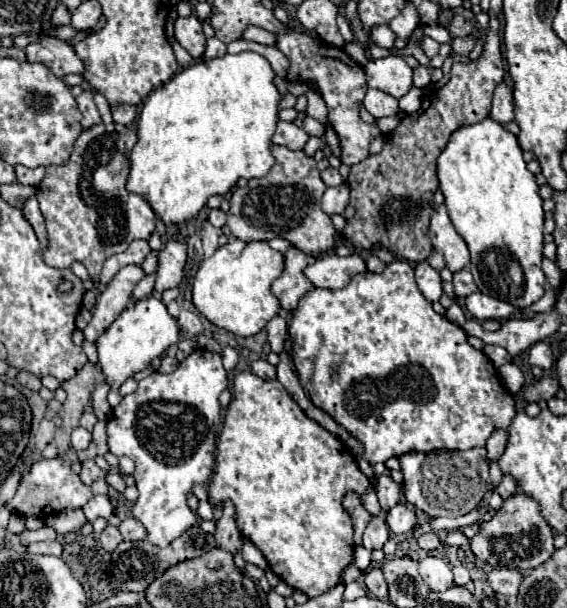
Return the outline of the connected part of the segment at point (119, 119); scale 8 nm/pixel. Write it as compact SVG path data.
M121 105L113 109L113 121L121 125L131 125L137 117L137 107L135 105Z

